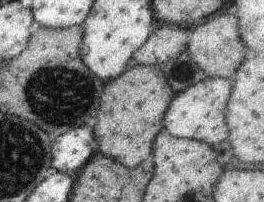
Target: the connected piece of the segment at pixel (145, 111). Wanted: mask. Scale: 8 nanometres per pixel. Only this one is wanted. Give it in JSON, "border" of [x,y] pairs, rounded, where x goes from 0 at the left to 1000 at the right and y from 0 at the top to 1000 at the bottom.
{"border":[[[492,312],[447,386],[398,406],[367,545],[371,614],[352,634],[367,752],[428,782],[473,827],[508,832],[545,797],[580,802],[580,693],[621,649],[617,574],[667,460],[614,342],[591,322]]]}

